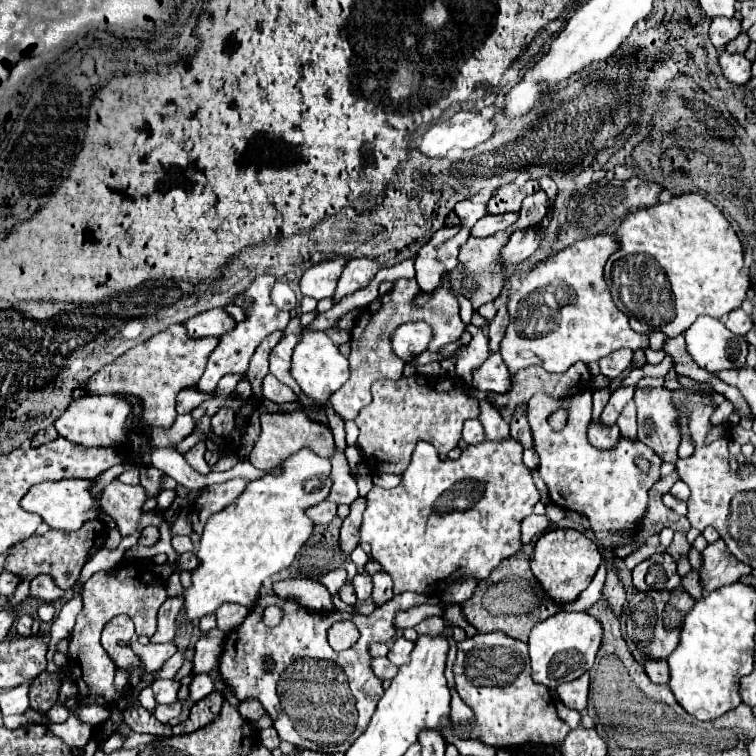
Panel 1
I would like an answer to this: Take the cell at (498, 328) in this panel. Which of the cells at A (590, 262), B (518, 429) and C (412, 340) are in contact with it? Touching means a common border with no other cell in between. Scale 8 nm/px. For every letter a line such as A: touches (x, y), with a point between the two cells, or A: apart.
A: touches (505, 326)
B: apart
C: apart

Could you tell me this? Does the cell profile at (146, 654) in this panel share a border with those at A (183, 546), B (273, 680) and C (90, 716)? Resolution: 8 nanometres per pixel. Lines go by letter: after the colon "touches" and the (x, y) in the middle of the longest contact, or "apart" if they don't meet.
A: apart
B: apart
C: apart

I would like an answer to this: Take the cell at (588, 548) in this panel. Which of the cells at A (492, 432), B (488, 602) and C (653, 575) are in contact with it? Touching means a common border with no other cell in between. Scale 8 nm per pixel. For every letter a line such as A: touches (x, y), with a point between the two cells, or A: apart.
A: apart
B: touches (541, 584)
C: apart

